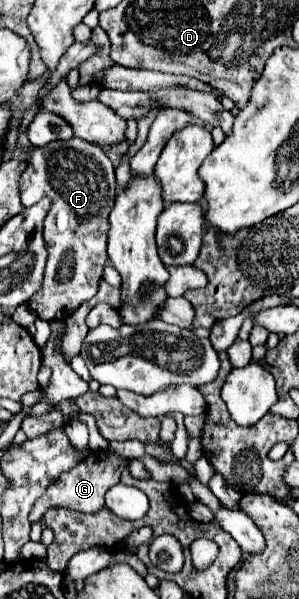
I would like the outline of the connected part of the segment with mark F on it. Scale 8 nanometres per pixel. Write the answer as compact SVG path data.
M69 138L69 140L55 140L41 148L35 148L29 152L29 168L21 176L21 202L23 206L31 206L39 202L39 198L51 198L51 212L49 219L45 219L43 237L47 244L49 260L45 268L45 278L41 288L33 294L29 300L29 308L47 322L53 320L65 320L69 318L83 302L93 298L97 294L99 282L103 278L103 268L107 262L107 216L111 212L111 206L115 202L115 170L107 154L91 142L83 142L81 138Z

